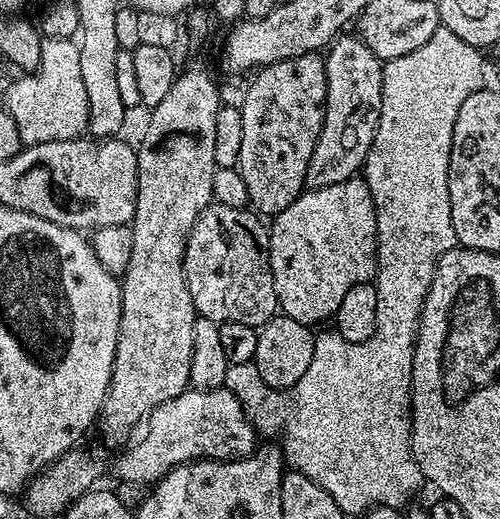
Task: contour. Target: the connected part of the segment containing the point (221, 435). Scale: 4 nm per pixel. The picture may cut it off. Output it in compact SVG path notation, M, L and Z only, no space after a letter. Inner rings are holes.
M226 387L212 392L188 390L177 398L157 406L146 417L143 440L132 448L124 447L115 460L115 472L120 481L151 486L168 476L172 470L192 460L229 460L246 458L256 451L255 427L247 421L243 407Z

